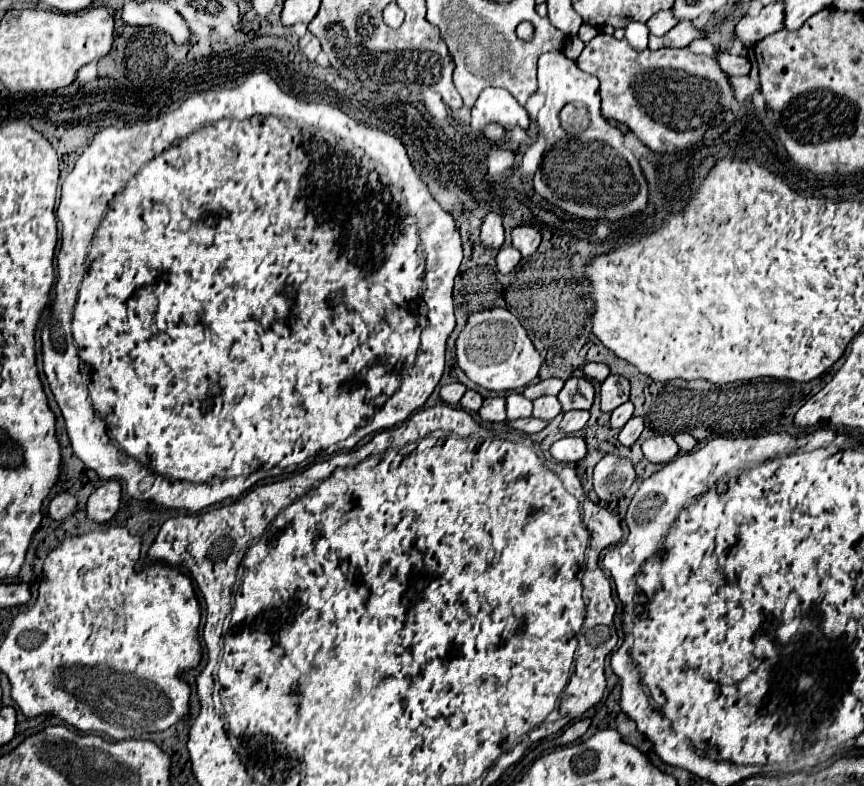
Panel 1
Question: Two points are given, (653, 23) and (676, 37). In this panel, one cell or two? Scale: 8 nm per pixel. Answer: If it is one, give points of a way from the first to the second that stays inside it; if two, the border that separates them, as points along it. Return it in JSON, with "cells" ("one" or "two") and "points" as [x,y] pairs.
{"cells":"two","points":[[649,34],[658,37],[664,36],[666,35],[666,33],[668,33],[668,31],[670,31],[670,29],[673,29],[679,23],[679,20]]}

